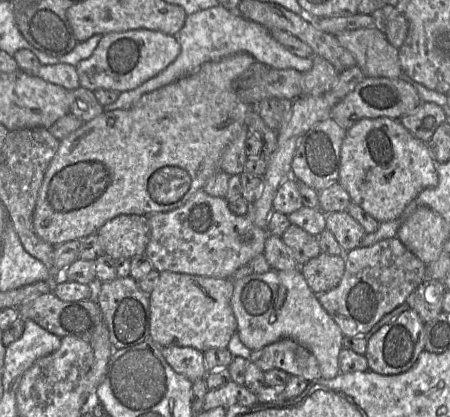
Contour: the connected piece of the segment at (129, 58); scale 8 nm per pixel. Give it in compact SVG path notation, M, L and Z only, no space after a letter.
M135 29L104 34L93 54L76 65L80 86L91 91L133 90L168 67L180 51L177 37L160 31Z

